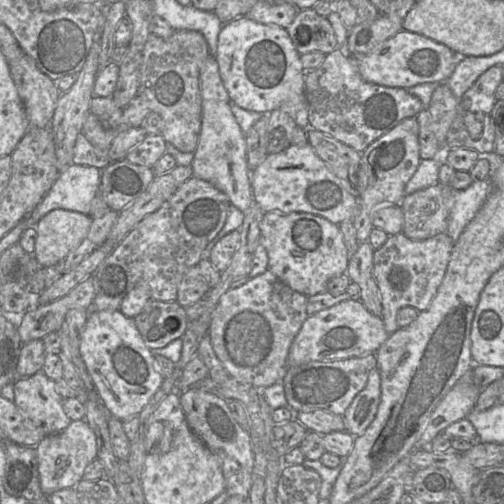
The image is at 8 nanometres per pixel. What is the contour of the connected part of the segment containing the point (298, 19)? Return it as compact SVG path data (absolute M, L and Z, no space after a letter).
M313 8L299 10L286 30L300 55L310 52L327 55L337 48L332 25L326 17L317 14Z

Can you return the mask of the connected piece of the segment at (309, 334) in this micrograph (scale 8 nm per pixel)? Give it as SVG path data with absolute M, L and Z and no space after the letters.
M348 299L307 317L291 344L287 367L375 353L389 335L381 317L369 312L360 300Z

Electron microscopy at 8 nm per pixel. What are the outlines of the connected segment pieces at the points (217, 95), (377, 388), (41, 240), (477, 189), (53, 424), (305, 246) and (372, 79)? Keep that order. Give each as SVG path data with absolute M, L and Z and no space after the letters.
M209 55L203 63L199 83L202 122L191 164L193 176L214 185L228 197L230 205L245 213L254 202L251 187L252 170L247 162L246 137L231 111L231 99L222 82L216 57Z
M378 369L371 371L368 381L346 409L343 418L347 432L362 435L374 420L381 398L381 377Z
M54 209L35 225L34 257L43 267L60 263L87 236L92 218L80 212Z
M491 179L473 181L462 191L453 191L454 203L449 213L447 233L456 242L475 217L492 190Z
M41 370L14 381L14 403L23 415L40 424L45 435L62 431L71 423L65 414L56 382Z
M265 213L260 222L260 244L267 251L268 270L307 297L326 292L328 282L348 269L350 257L339 226L318 215Z
M403 29L379 45L373 52L353 57L357 59L359 72L365 81L381 86L405 89L422 83L446 82L454 72L459 59L459 56L446 45Z

